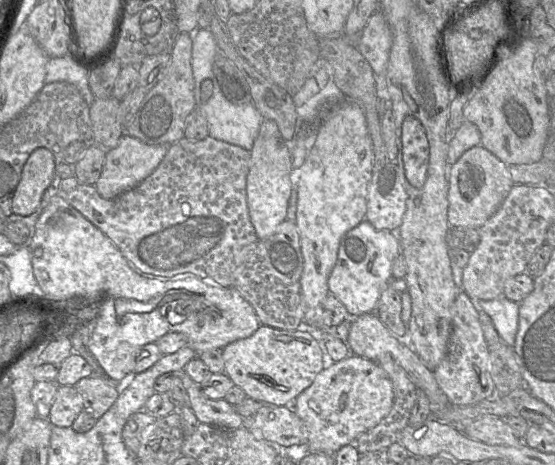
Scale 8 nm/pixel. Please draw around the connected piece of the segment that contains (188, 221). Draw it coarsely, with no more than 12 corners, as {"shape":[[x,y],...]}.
{"shape":[[183,137],[114,199],[57,195],[142,276],[232,287],[250,151]]}

